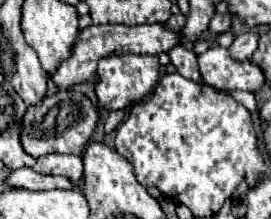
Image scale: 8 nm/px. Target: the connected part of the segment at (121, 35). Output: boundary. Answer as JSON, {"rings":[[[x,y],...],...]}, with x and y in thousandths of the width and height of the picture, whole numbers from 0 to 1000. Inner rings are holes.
{"rings":[[[380,110],[380,119],[328,119],[292,146],[284,192],[262,210],[262,256],[218,292],[218,311],[188,338],[188,365],[218,402],[262,402],[277,384],[306,384],[351,365],[358,283],[395,247],[594,247],[624,237],[638,210],[668,201],[675,155],[631,146],[609,110],[520,110],[520,119],[461,119],[461,110]]]}

